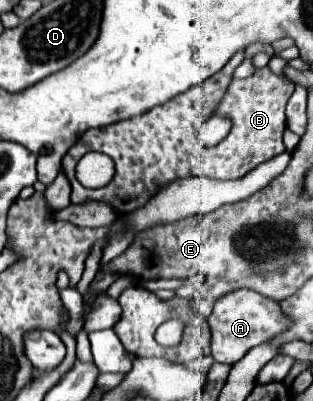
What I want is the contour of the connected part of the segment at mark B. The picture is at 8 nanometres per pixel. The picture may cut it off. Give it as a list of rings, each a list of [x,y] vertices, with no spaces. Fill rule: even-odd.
[[[238,51],[238,55],[234,55],[216,75],[208,77],[196,87],[190,87],[186,93],[180,93],[164,105],[158,105],[142,115],[118,121],[114,125],[86,131],[62,159],[62,171],[72,185],[72,203],[78,205],[86,201],[104,201],[118,215],[132,213],[174,179],[184,179],[192,175],[210,179],[240,179],[256,165],[286,151],[282,143],[282,133],[286,127],[284,109],[290,95],[294,93],[294,83],[286,77],[274,75],[268,67],[256,69],[256,73],[248,79],[236,79],[236,117],[224,141],[220,141],[216,147],[206,149],[194,139],[198,127],[212,115],[214,107],[220,103],[232,79],[232,73],[242,63],[242,59],[244,53]],[[122,122],[126,128],[122,128]],[[90,149],[106,153],[114,159],[116,175],[106,187],[86,189],[76,180],[74,169],[80,157],[86,155]]]

